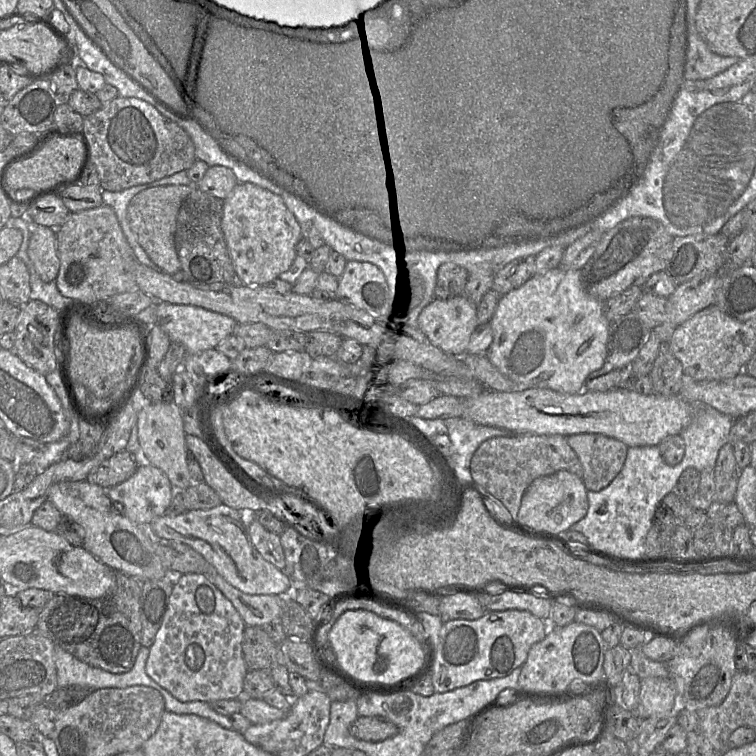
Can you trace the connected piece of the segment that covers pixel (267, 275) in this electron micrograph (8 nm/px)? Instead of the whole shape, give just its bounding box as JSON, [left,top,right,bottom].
[222,183,302,286]

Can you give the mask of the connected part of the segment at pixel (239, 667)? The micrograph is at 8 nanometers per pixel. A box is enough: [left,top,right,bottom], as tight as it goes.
[146,573,248,702]

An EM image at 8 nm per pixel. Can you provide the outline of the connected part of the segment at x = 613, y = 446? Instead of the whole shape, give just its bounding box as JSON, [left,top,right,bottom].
[566,433,628,491]

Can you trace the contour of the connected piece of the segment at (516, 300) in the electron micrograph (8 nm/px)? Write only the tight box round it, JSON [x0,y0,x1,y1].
[486,266,611,394]

